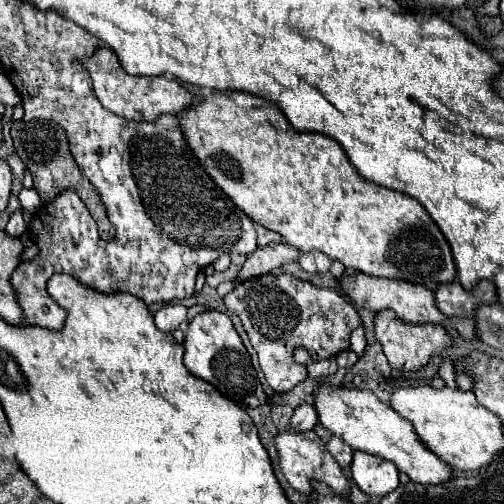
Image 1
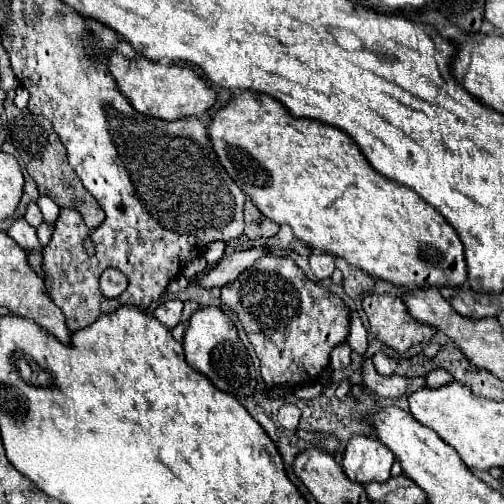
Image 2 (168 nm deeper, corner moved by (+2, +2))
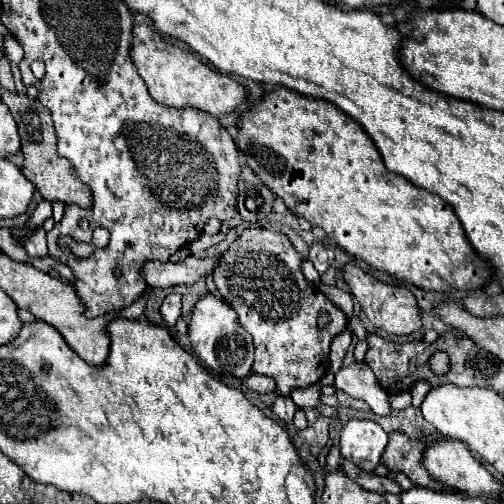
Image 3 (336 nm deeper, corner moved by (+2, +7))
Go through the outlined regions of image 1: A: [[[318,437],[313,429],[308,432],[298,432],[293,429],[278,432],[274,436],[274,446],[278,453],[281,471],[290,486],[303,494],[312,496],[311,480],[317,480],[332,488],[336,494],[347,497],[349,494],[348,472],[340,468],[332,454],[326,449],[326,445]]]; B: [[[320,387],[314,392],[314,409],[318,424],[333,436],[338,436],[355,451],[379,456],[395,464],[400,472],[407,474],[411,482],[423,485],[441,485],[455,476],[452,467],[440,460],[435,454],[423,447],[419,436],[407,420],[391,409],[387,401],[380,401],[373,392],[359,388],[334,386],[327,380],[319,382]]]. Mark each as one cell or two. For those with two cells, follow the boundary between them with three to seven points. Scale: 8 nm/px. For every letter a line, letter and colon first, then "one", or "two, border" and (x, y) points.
A: one
B: one

